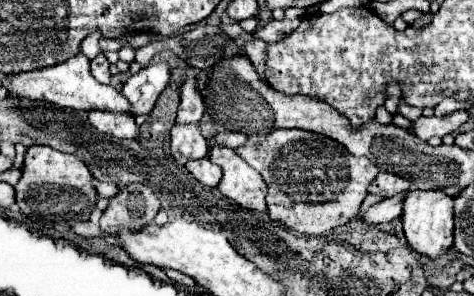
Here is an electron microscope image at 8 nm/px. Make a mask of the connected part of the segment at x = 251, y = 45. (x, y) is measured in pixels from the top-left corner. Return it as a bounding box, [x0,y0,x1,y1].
[246,40,268,82]

